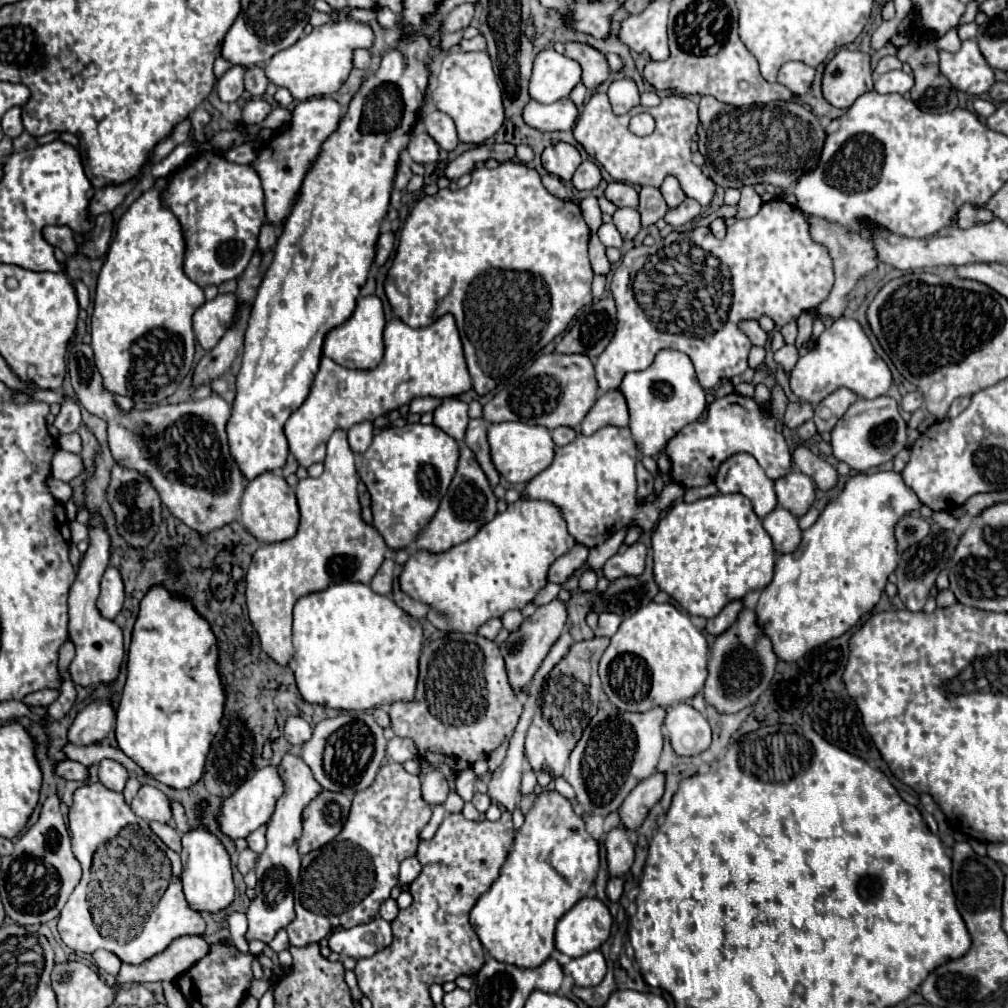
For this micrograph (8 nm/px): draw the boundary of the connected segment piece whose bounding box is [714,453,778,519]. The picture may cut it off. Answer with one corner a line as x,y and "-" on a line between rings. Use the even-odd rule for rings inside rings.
738,453
726,459
720,465
714,483
720,493
742,493
744,497
748,497
754,505
754,513
760,519
764,519
778,505
774,483
766,477
758,461
748,453

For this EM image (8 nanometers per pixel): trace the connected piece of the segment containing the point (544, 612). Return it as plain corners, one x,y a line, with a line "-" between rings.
554,599
548,605
538,607
536,613
532,617
524,619
522,627
518,631
510,633
508,641
502,643
500,651
502,651
502,657
506,661
510,683
512,683
512,687
514,687
516,693
520,691
522,685
528,685
532,681
532,677
538,671
540,663
548,655
550,647
558,641
558,637
560,637
560,633
564,629
564,623
566,623
566,603
562,603
560,599

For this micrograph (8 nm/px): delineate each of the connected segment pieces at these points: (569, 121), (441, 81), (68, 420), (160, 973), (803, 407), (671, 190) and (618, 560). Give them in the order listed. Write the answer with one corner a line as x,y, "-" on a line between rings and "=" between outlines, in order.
568,97
550,105
542,105
530,99
528,105
524,107
526,125
538,131
568,131
576,123
576,117
578,109
=
452,47
442,61
432,101
438,111
454,119
462,143
480,145
498,131
498,125
502,125
502,91
496,83
492,61
484,51
462,53
458,47
=
66,397
64,405
62,405
62,411
60,411
58,417
54,419
54,427
58,429
56,439
60,439
60,437
66,435
66,433
78,431
80,425
82,425
82,419
80,419
80,407
78,407
78,403
74,403
74,401
70,401
70,399
=
178,937
168,949
154,955
142,965
122,963
118,983
145,983
176,981
182,977
198,959
210,951
210,945
202,937
=
788,403
786,415
784,415
784,425
788,429
798,429
802,423
812,419
812,407
808,403
=
666,177
664,183
662,183
662,187
660,187
660,191
662,191
662,197
664,197
668,209
678,207
686,199
684,191
680,189
680,185
678,185
678,181
674,177
=
642,543
630,545
624,553
616,553
604,565
604,577
612,583
618,577
638,577
646,565
646,547

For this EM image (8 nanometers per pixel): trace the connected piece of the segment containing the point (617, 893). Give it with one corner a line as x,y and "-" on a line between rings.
608,879
608,887
606,887
606,895
612,903
618,903
620,897
624,893
624,881
622,879

